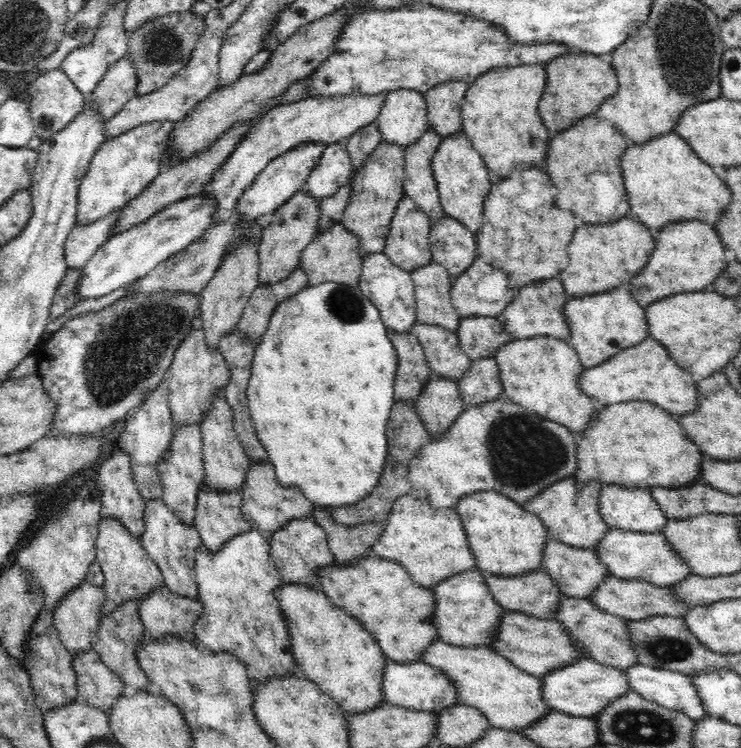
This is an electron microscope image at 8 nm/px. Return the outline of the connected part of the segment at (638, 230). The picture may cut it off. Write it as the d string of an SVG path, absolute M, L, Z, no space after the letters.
M630 216L606 224L581 223L567 244L569 263L559 272L564 290L571 296L591 295L617 287L629 280L648 262L655 247L654 232Z

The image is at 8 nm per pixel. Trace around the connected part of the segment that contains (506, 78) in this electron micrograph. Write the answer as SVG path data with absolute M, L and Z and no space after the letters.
M526 64L526 66L512 66L512 68L490 68L488 72L484 72L484 75L478 76L472 84L469 85L466 96L464 100L461 100L461 118L462 118L462 132L468 139L471 140L472 146L480 153L480 156L483 158L483 161L486 163L486 166L489 168L489 172L492 178L498 180L500 177L507 177L514 167L518 165L528 163L528 165L542 166L542 170L547 174L547 168L544 168L545 160L547 159L547 152L549 150L549 140L551 139L551 134L548 134L548 128L544 126L544 122L540 120L538 116L538 100L543 96L546 88L547 82L547 73L543 64Z

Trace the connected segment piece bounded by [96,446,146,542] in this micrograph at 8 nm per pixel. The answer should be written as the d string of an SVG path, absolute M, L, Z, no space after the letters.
M117 446L114 452L108 455L100 465L96 476L96 483L100 487L100 499L102 499L100 516L110 515L116 517L116 520L120 521L128 529L129 534L132 534L139 542L142 542L145 527L144 511L146 501L144 501L144 497L140 494L140 489L136 487L128 452Z

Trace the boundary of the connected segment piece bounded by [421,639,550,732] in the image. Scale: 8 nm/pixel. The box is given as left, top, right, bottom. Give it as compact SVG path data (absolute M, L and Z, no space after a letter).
M438 639L424 649L421 661L444 673L454 683L458 702L477 708L492 727L519 732L550 710L541 695L542 678L518 669L489 646L462 647Z

